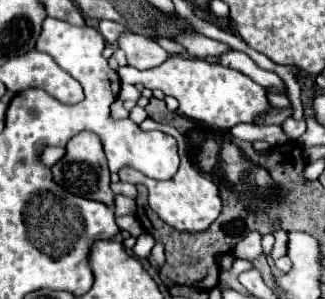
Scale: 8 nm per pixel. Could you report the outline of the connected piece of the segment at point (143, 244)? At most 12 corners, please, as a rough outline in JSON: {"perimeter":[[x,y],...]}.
{"perimeter":[[148,232],[138,236],[132,248],[138,258],[146,260],[152,246],[156,244],[154,236]]}

